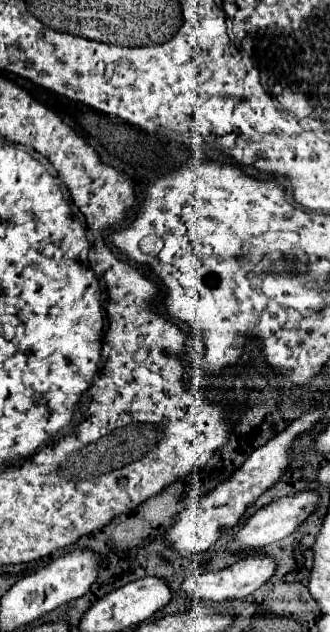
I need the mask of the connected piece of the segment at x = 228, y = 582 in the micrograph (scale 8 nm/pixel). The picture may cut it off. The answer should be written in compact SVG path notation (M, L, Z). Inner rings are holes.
M242 557L238 563L234 563L228 569L222 571L208 571L202 575L190 575L184 579L184 583L180 585L180 589L184 591L184 599L196 597L204 603L212 603L212 605L226 605L234 599L244 599L250 593L254 593L262 583L266 583L270 577L274 575L274 561L268 557Z

